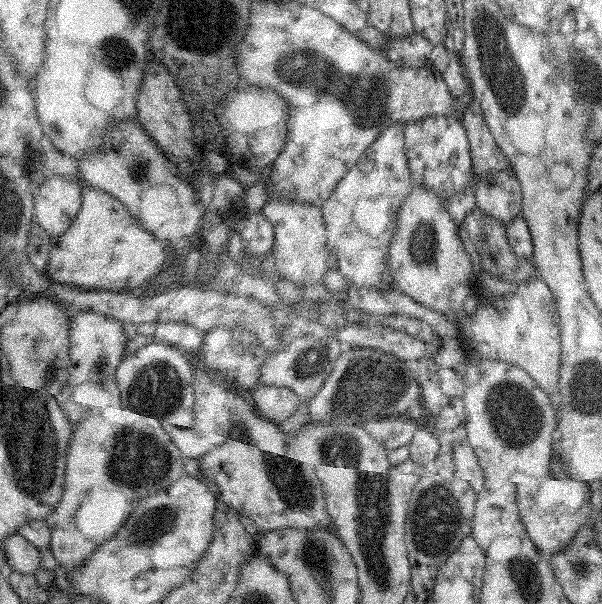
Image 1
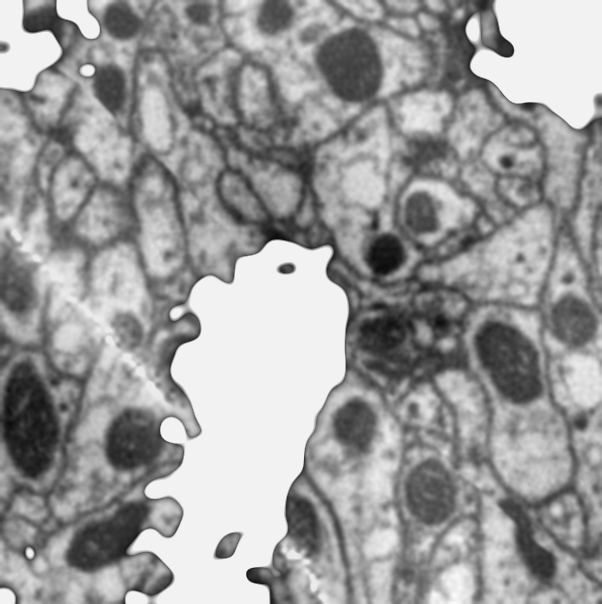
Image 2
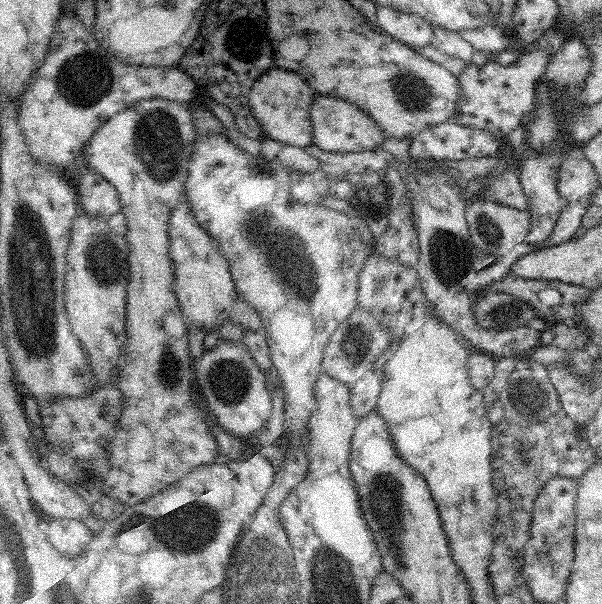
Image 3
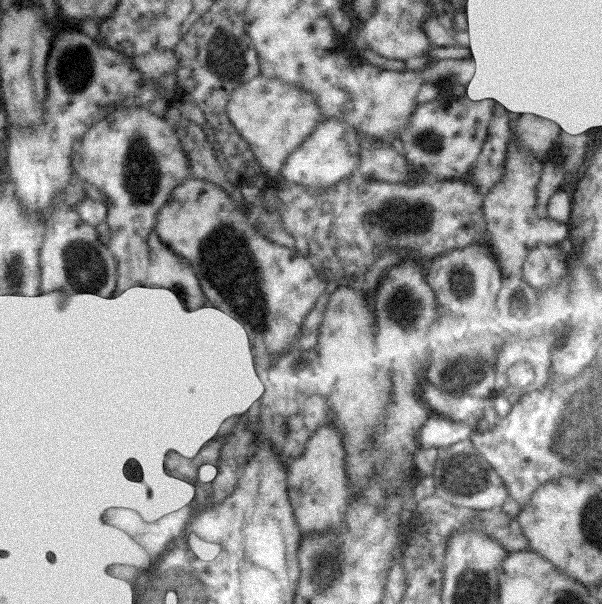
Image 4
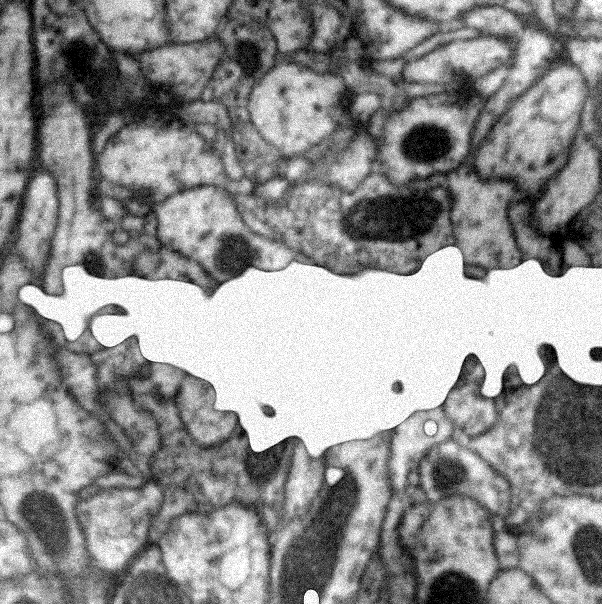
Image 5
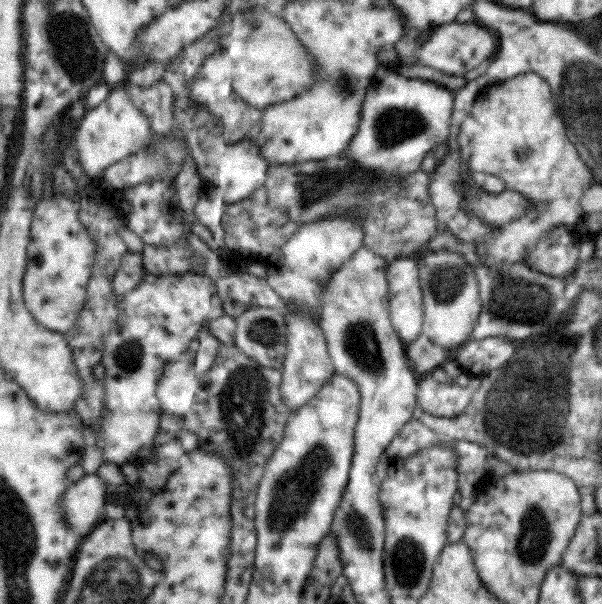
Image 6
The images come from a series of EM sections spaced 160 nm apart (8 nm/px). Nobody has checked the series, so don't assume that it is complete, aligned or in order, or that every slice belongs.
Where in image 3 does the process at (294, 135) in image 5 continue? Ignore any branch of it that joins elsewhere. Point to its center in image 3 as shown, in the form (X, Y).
(281, 98)

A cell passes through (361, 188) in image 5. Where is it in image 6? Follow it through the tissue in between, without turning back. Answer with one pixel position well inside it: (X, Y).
(400, 219)

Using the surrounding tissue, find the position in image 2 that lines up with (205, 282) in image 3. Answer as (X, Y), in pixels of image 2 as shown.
(172, 269)

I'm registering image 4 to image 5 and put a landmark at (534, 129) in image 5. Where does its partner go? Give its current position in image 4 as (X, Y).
(529, 142)

